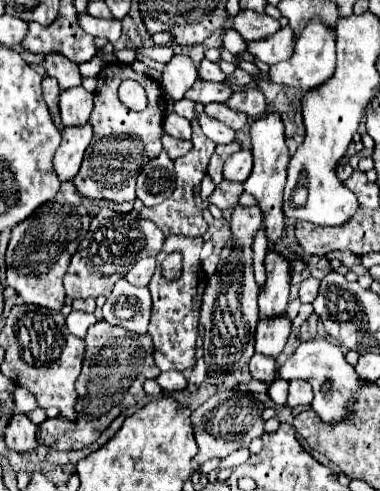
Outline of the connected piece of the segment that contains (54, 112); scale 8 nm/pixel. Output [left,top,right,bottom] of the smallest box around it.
[42,78,62,128]

